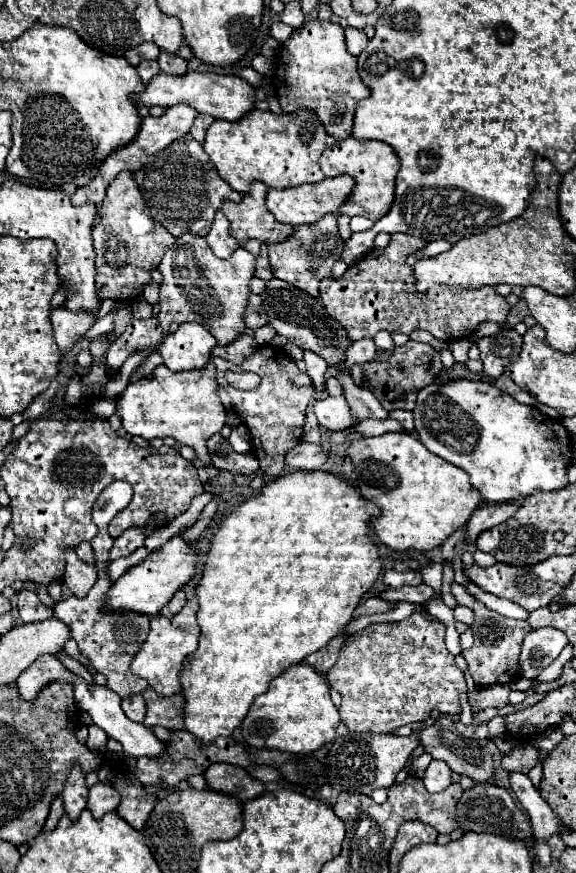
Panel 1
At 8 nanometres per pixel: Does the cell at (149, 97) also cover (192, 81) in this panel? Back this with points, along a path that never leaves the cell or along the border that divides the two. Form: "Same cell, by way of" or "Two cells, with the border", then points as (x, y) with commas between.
Same cell, by way of (176, 95)

